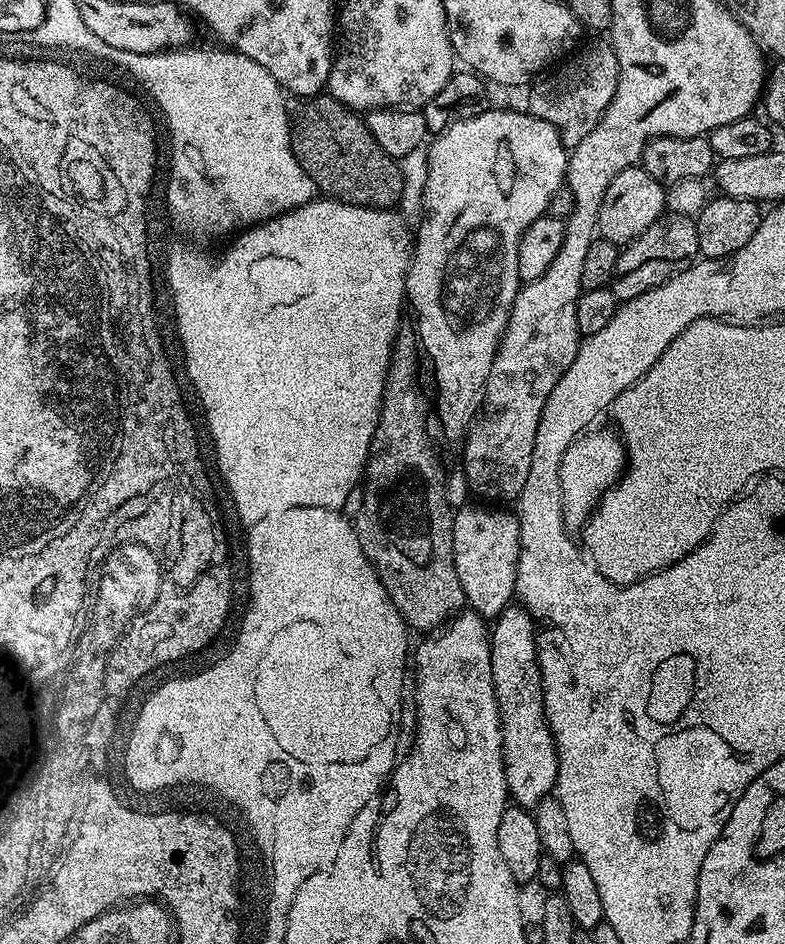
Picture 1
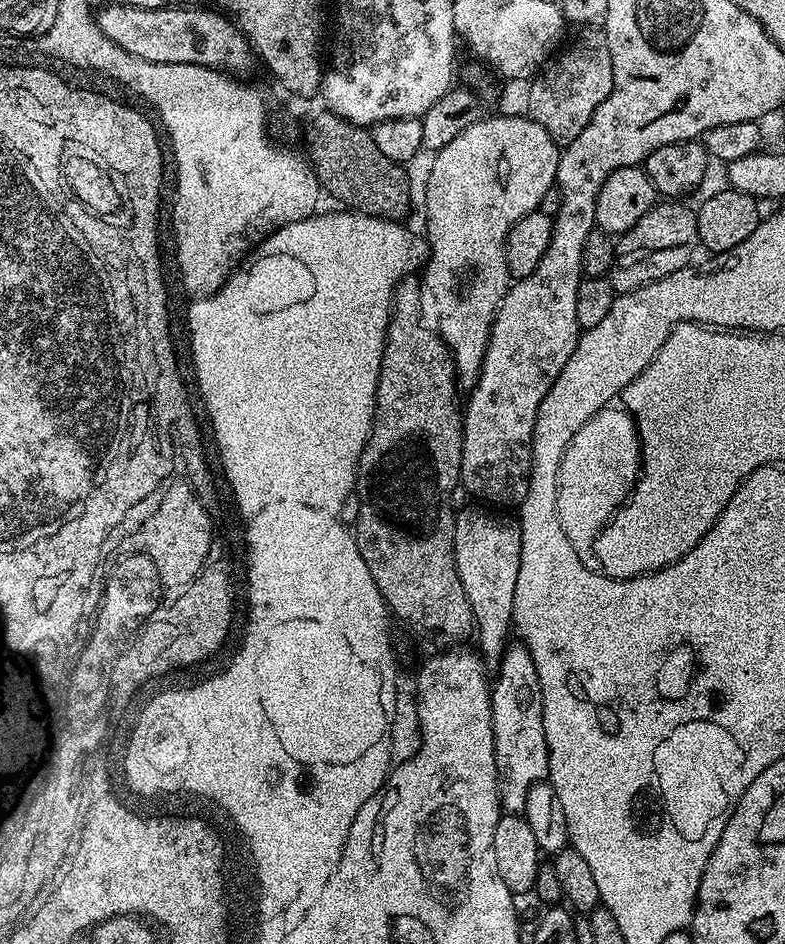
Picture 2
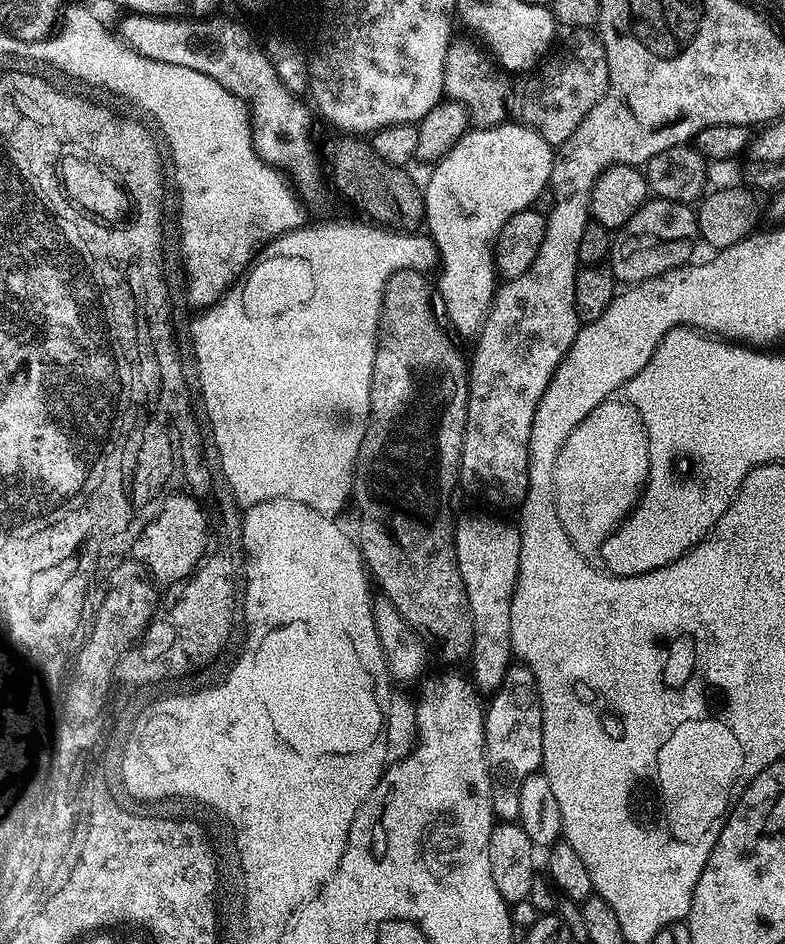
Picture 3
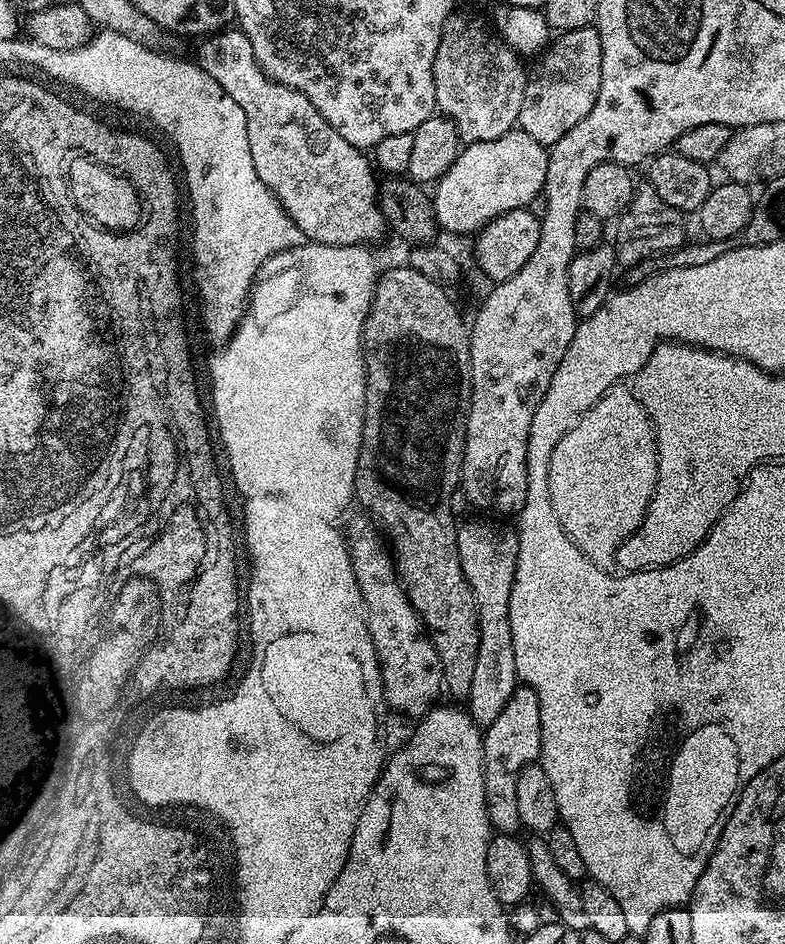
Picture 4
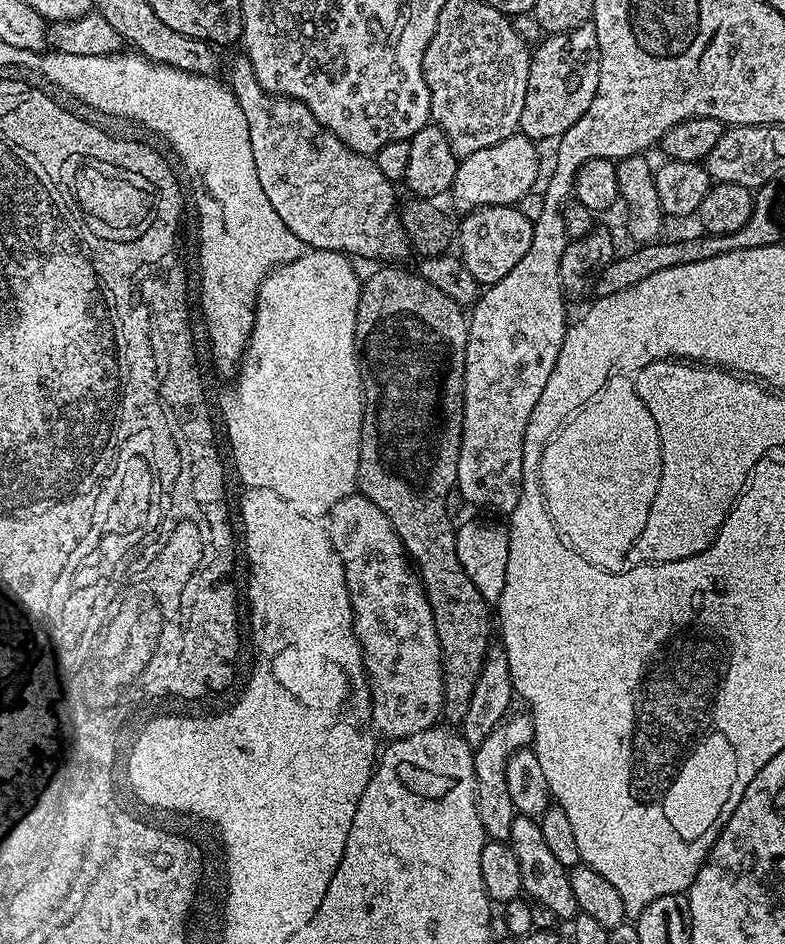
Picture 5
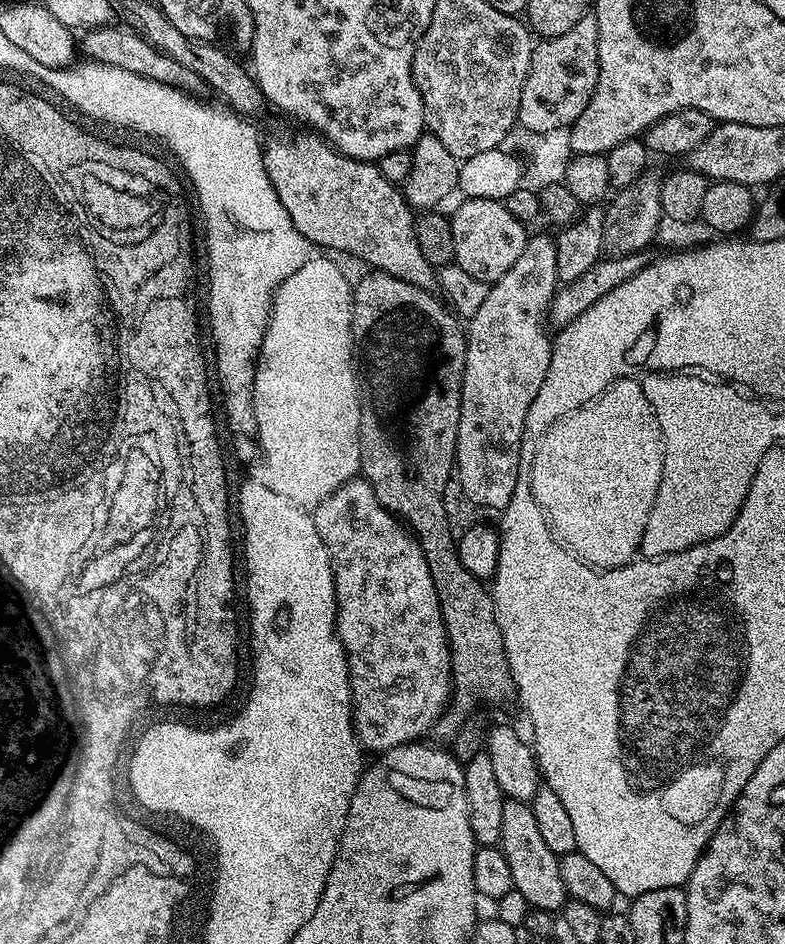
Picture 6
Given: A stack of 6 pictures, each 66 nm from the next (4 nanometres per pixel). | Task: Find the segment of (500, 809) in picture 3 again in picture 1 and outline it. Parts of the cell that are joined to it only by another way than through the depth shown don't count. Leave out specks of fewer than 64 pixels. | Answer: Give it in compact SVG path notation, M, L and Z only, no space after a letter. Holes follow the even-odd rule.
M519 602L504 608L490 628L490 666L504 726L504 783L513 805L535 809L553 795L558 778L558 754L544 709L544 683L536 661L538 625Z

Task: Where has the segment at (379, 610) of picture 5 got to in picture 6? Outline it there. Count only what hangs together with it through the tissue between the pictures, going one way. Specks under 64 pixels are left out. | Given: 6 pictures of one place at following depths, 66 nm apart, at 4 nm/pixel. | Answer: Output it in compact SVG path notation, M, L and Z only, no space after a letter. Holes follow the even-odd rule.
M353 478L338 490L334 490L311 513L312 521L316 523L316 532L332 559L332 573L336 579L336 634L344 643L344 651L348 654L348 666L352 674L352 719L356 736L360 740L361 749L369 753L383 754L399 749L409 742L416 742L428 727L435 725L444 715L452 699L452 651L448 649L448 635L446 626L442 622L442 610L438 602L438 594L434 586L434 578L430 574L430 566L426 562L426 554L422 554L422 546L415 535L402 523L399 516L395 516L374 494L374 490L363 478Z

